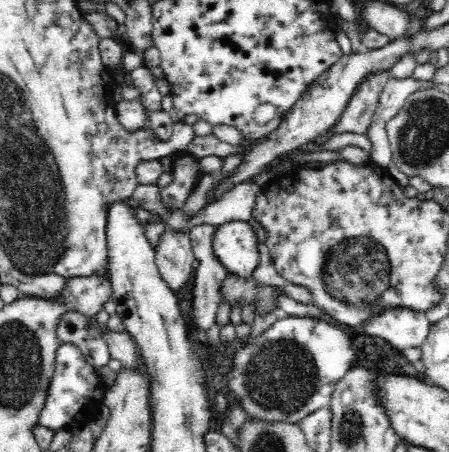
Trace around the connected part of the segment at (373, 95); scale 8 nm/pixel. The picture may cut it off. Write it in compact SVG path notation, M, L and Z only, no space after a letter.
M388 69L370 71L356 85L350 101L346 103L338 117L338 121L328 127L330 133L360 133L365 134L370 127L370 119L378 107L378 101L386 84L390 81L391 75Z

